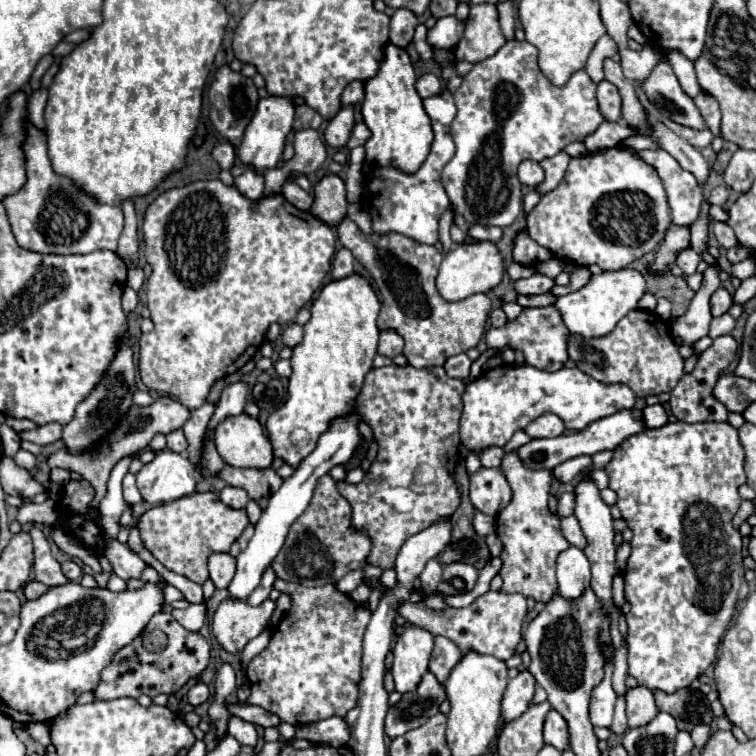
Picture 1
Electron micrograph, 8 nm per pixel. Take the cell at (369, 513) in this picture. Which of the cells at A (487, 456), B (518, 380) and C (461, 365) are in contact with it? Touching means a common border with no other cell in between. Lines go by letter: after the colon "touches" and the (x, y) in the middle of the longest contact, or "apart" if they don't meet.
A: apart
B: touches (461, 414)
C: touches (451, 376)

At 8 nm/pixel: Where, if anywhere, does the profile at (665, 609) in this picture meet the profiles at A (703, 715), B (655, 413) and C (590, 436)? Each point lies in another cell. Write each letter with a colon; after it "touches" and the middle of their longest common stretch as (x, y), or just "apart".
A: touches (670, 692)
B: touches (657, 427)
C: touches (629, 436)

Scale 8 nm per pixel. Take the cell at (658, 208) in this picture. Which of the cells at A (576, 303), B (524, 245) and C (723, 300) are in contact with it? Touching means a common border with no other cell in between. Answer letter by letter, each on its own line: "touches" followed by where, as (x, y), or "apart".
A: touches (615, 270)
B: touches (539, 243)
C: apart

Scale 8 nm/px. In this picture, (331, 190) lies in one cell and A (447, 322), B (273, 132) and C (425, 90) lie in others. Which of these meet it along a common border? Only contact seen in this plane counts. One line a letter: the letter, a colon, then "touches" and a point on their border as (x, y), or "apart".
A: touches (339, 221)
B: apart
C: apart

